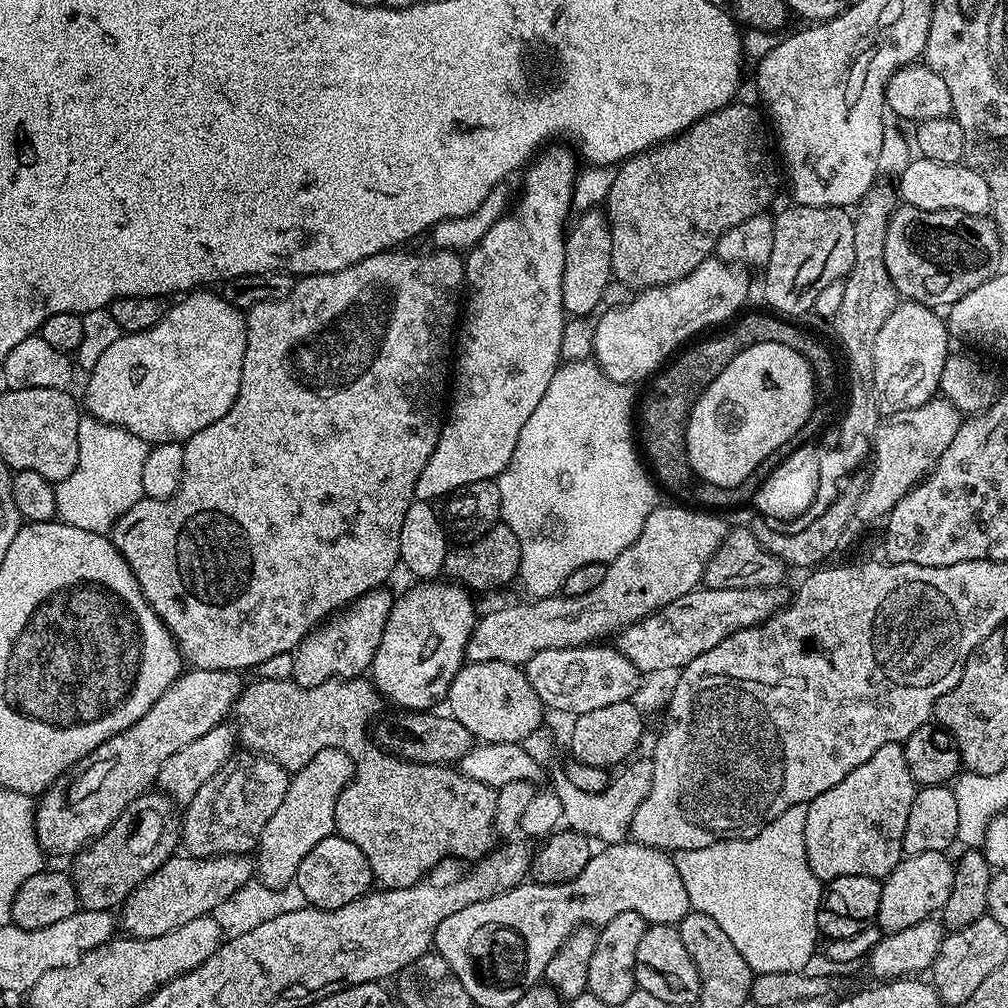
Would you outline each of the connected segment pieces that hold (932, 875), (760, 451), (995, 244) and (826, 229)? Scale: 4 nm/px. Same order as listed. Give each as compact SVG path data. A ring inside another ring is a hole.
M942 852L905 855L894 866L889 876L882 880L882 902L878 902L878 914L875 923L880 924L880 932L887 934L906 930L906 926L914 926L918 922L935 917L946 906L946 898L950 898L950 886L954 886L956 869L953 861Z
M758 342L748 349L742 350L733 358L729 365L697 397L692 404L692 410L687 417L687 423L684 425L685 449L688 451L688 466L693 473L700 475L699 479L705 484L713 484L714 486L738 486L738 482L742 482L749 476L754 474L754 470L766 458L770 458L770 454L774 454L774 450L791 445L796 435L804 428L804 423L812 416L812 407L818 401L818 385L815 375L812 371L811 364L806 358L802 358L802 354L798 354L798 350L790 350L790 346L782 346L778 342Z
M907 206L897 207L892 213L890 222L886 226L886 238L884 239L884 261L886 262L886 270L892 279L892 285L896 287L897 293L904 300L913 300L919 304L925 304L927 308L939 309L940 304L951 306L958 302L960 298L965 298L966 294L975 290L978 286L982 286L984 282L991 279L998 272L996 263L1000 260L1000 232L996 229L996 224L992 218L988 216L975 216L974 214L962 214L962 210L918 210Z
M792 204L773 219L773 249L763 269L765 304L771 311L790 318L814 306L814 300L828 284L841 281L854 264L854 220L840 207Z

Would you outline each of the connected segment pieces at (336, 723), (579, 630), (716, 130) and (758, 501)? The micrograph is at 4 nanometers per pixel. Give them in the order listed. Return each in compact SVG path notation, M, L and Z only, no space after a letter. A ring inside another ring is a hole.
M291 678L285 680L256 680L245 683L244 689L240 691L240 697L236 699L234 705L234 731L238 737L239 743L245 749L251 750L258 756L269 756L274 762L278 762L278 766L285 768L289 774L295 774L298 770L302 770L302 766L306 766L306 762L310 762L310 758L314 758L314 754L318 754L327 748L337 748L342 750L352 759L354 769L354 779L352 783L344 787L335 802L334 822L335 833L342 838L346 838L348 842L358 846L358 850L362 850L362 854L366 854L366 862L370 862L370 870L372 871L372 879L381 889L386 888L409 888L418 883L420 879L428 875L428 871L439 862L455 858L457 860L483 860L494 848L492 836L494 837L493 825L496 823L496 793L497 789L490 785L484 785L482 782L470 780L463 773L452 766L442 764L416 764L412 760L402 760L399 756L391 755L384 751L379 744L375 743L370 735L370 725L377 719L376 711L380 708L382 696L377 691L376 685L368 678L357 678L354 680L327 680L322 682L322 686L314 686L313 688L303 688ZM448 814L448 824L440 824Z
M663 506L653 508L642 526L642 534L638 534L633 544L626 546L622 554L618 554L610 561L606 578L602 578L602 583L594 590L590 590L590 594L581 596L557 594L528 602L532 604L512 604L509 608L496 608L485 616L483 613L477 619L474 630L468 638L468 644L464 650L465 657L473 664L506 662L523 666L527 664L530 657L542 650L583 648L593 642L603 641L605 639L603 636L611 637L619 633L621 628L629 628L634 622L674 602L674 598L682 598L682 594L690 594L701 587L708 570L708 563L712 561L712 555L718 550L724 537L728 535L730 524L719 520L716 517L719 515L711 511L692 508L663 508Z
M733 102L725 108L707 112L685 132L639 152L616 168L614 186L610 186L606 201L615 279L635 290L674 282L709 259L716 251L718 238L722 238L726 230L746 222L751 216L761 215L771 206L780 180L776 177L777 157L773 145L772 148L768 145L770 132L759 107L740 103Z
M814 443L814 445L804 444L801 448L795 448L796 447L793 447L791 451L789 451L788 457L762 481L754 497L756 512L760 515L757 517L763 518L770 526L770 530L778 530L786 534L794 534L796 532L792 529L792 524L796 524L796 522L802 522L802 520L814 522L812 508L814 508L816 502L818 502L820 488L822 488L822 462L818 462L821 453L820 447Z

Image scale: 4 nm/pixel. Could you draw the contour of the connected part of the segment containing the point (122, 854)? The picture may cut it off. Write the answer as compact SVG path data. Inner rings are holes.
M149 790L144 795L134 798L130 806L115 822L102 833L97 840L91 840L76 853L71 861L70 875L74 882L74 890L79 907L85 912L112 912L123 905L124 900L140 885L158 866L162 866L174 855L182 844L182 820L178 815L178 808L169 797L159 790Z

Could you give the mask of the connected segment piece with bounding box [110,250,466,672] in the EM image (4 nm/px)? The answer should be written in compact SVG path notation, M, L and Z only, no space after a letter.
M393 250L391 252L379 252L373 256L362 258L362 262L354 262L346 266L346 270L338 270L330 274L314 274L313 276L301 276L297 279L294 290L286 294L286 298L278 298L278 302L258 302L258 306L247 309L244 325L246 326L246 354L242 358L242 382L238 386L238 398L234 398L234 406L218 418L218 422L210 422L206 430L198 430L190 439L183 441L184 461L182 462L182 482L178 490L170 498L165 500L149 500L142 498L130 510L126 510L116 520L112 528L110 539L112 545L126 558L130 570L136 576L138 586L146 598L146 602L158 614L158 618L168 627L172 639L176 641L176 647L180 649L180 655L185 661L189 660L192 668L202 670L222 670L223 672L240 672L244 668L256 668L283 652L291 653L299 648L304 637L317 627L321 622L329 619L333 614L339 613L348 607L359 596L364 596L370 590L381 587L384 579L398 568L400 560L399 535L402 533L402 522L406 516L406 510L411 506L416 494L418 474L430 462L430 454L434 454L434 446L438 446L442 421L446 416L446 389L450 384L450 353L454 348L454 325L458 320L458 313L462 308L462 293L466 288L464 279L465 257L456 250L431 250L432 252L404 252L408 250Z

